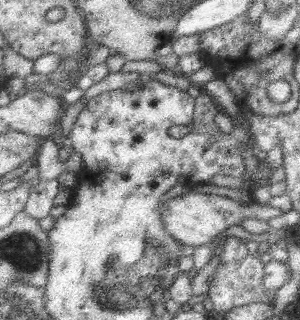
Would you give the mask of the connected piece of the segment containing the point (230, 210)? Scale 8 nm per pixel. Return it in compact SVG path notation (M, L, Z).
M191 190L181 196L165 199L164 221L168 230L185 246L199 247L216 241L219 233L225 233L233 225L241 225L245 219L260 219L265 222L283 215L279 208L271 207L269 204L243 203L229 197L202 193Z

